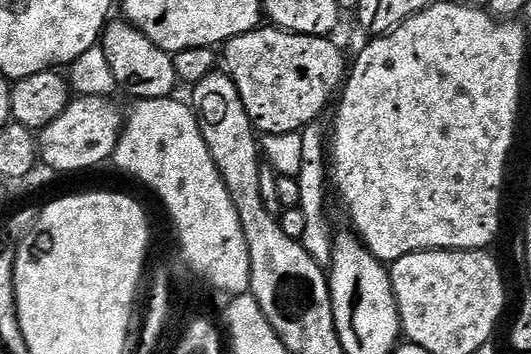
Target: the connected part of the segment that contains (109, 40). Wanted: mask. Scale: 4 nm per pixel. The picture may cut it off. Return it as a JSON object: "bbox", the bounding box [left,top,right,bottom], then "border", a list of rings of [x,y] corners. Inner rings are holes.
{"bbox":[101,19,177,101],"border":[[[112,19],[107,27],[103,29],[101,37],[101,49],[103,56],[107,59],[106,71],[110,72],[111,79],[116,85],[119,84],[128,92],[135,96],[136,101],[140,100],[166,100],[172,95],[171,92],[177,85],[175,74],[175,61],[172,53],[161,50],[141,30],[135,27],[134,23],[123,20]]]}

